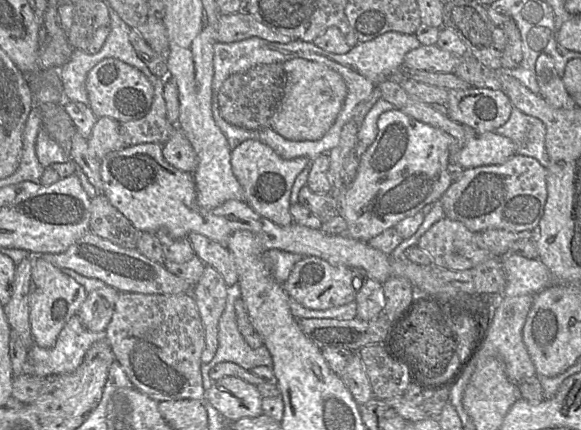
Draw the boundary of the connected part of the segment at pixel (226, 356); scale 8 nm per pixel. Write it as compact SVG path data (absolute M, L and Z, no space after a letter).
M238 283L227 287L225 308L218 321L217 351L211 361L201 365L203 388L206 391L213 382L209 371L218 363L233 362L249 371L257 366L272 368L273 359L269 350L264 345L252 349L238 330L235 301L240 298L241 290Z

